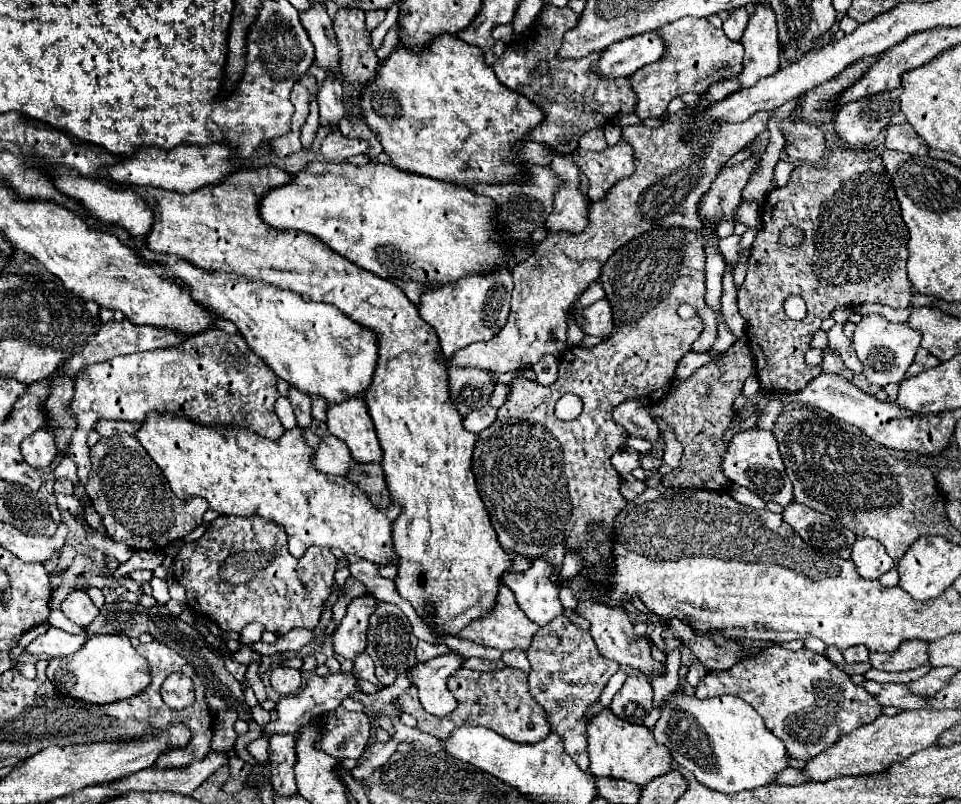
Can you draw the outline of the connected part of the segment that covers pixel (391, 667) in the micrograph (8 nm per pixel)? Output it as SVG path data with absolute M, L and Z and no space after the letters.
M379 602L377 610L373 612L371 620L369 620L369 630L367 630L367 654L373 658L375 664L375 676L377 680L387 688L395 682L395 678L407 670L409 666L413 666L415 660L415 646L417 646L417 638L411 630L411 624L407 620L407 616L395 606L395 604L385 604Z

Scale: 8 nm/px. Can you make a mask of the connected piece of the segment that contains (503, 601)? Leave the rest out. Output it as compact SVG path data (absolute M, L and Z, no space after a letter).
M499 584L499 592L497 592L497 602L495 602L495 608L491 612L487 612L485 616L479 616L479 620L473 620L467 628L463 628L459 632L459 638L463 640L473 640L477 644L483 644L483 646L489 646L489 648L497 648L501 652L505 650L513 650L513 648L523 648L527 650L529 644L531 644L531 638L533 634L539 630L539 626L535 622L531 622L523 610L517 606L515 602L515 596L513 592L505 586L505 584Z

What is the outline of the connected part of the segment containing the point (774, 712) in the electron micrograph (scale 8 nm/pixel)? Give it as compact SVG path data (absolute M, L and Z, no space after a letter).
M771 646L753 658L737 662L725 672L709 672L695 688L695 698L705 700L711 696L739 696L749 702L765 720L767 728L785 742L791 758L811 760L843 734L871 724L881 716L881 704L851 682L847 674L837 670L825 656L801 648L797 652L781 646Z

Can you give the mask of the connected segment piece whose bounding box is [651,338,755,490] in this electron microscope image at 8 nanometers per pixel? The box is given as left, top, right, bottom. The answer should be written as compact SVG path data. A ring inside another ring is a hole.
M745 338L737 340L719 362L701 366L693 376L683 382L675 382L673 388L663 396L659 404L651 408L651 416L661 416L673 428L675 438L683 446L681 466L665 474L661 484L665 488L703 488L703 490L725 490L729 486L727 476L721 470L721 456L727 444L723 442L725 432L733 420L733 400L741 394L743 382L755 372L755 358Z

